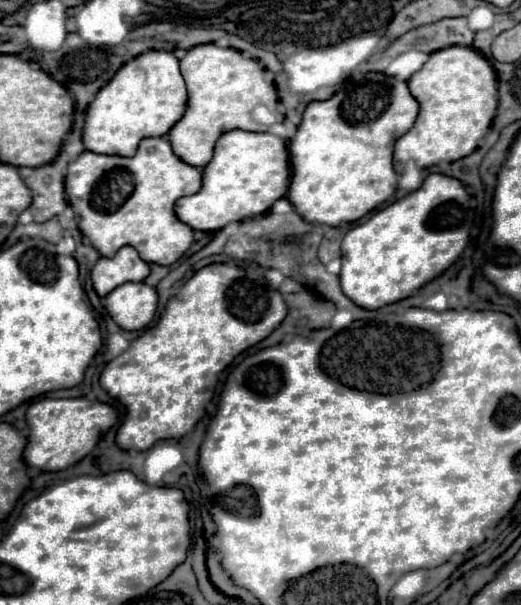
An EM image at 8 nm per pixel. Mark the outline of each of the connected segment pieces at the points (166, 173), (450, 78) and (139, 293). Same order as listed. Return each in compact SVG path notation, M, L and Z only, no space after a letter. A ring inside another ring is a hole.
M160 136L142 140L132 158L82 152L68 164L66 196L80 216L80 232L102 256L112 258L122 246L134 246L144 262L170 266L194 240L194 230L176 218L174 204L182 196L196 194L200 184L202 170L184 164L172 152L170 140Z
M448 46L432 52L428 62L408 80L408 88L420 104L420 114L414 126L402 138L396 140L394 146L396 172L402 172L402 164L406 164L408 160L414 160L418 168L430 168L440 162L454 162L464 156L470 156L476 150L478 140L488 132L498 108L496 72L492 64L476 48L468 48L468 46Z
M126 282L106 296L106 310L114 322L128 332L144 330L156 314L156 288L144 282Z

